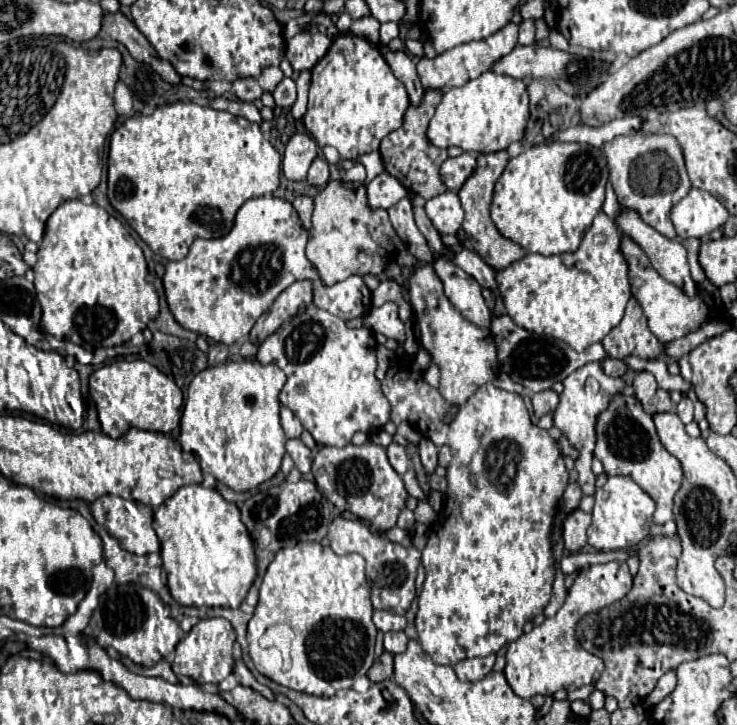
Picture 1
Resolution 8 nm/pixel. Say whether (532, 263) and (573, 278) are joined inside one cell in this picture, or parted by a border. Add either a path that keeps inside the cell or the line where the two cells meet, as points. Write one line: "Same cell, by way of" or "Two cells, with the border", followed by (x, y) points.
Same cell, by way of (553, 267)

